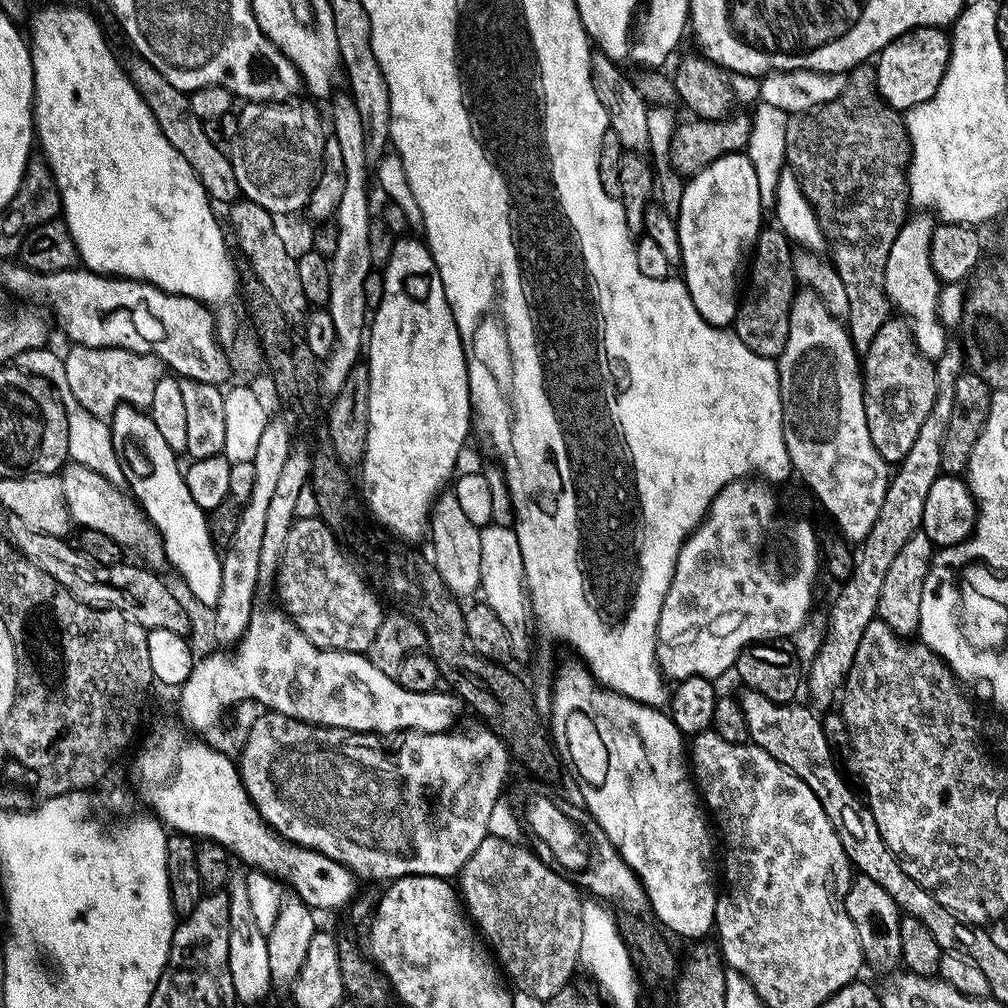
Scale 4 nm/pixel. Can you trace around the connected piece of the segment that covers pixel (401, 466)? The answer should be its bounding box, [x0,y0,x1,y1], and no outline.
[358,238,474,542]

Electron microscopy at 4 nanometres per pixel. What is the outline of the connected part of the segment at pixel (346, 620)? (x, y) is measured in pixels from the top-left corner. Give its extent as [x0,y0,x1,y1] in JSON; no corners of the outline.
[274,515,386,654]

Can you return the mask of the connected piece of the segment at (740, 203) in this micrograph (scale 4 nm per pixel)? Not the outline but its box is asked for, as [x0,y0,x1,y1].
[675,152,762,328]

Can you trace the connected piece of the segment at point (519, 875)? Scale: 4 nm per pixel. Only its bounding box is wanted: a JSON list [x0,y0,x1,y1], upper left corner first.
[458,835,585,1002]

